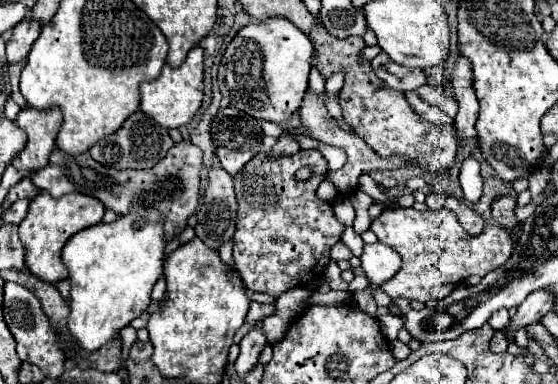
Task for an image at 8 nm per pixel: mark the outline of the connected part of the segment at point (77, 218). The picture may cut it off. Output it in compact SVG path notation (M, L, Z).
M39 191L39 195L31 201L27 217L19 223L19 239L25 247L25 265L27 269L45 283L57 283L67 279L67 269L61 263L61 249L69 237L79 233L85 227L93 227L101 223L105 207L101 201L83 195L69 193L59 199L53 199L49 193Z

